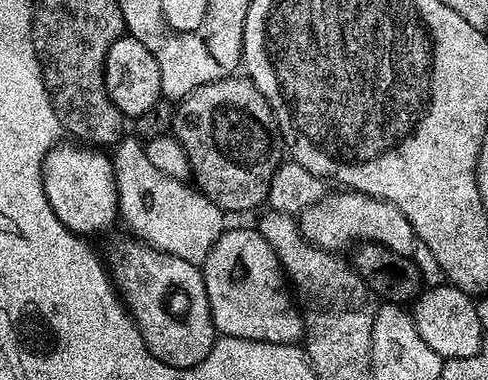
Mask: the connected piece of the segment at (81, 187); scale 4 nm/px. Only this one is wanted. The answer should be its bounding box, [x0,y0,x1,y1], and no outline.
[44,143,118,239]

